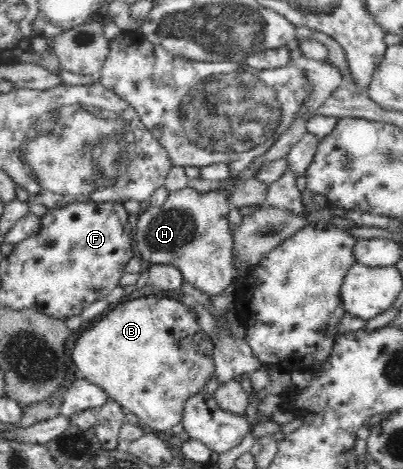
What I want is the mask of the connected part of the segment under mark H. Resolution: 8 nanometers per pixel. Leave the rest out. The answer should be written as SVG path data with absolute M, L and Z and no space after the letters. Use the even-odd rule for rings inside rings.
M191 187L178 189L168 195L163 205L149 206L138 214L136 233L133 235L133 245L136 254L145 266L149 264L173 265L178 268L186 283L190 283L212 297L222 295L230 284L234 282L235 267L232 263L232 247L234 243L233 230L228 226L228 213L230 213L229 191L218 189L200 193Z

